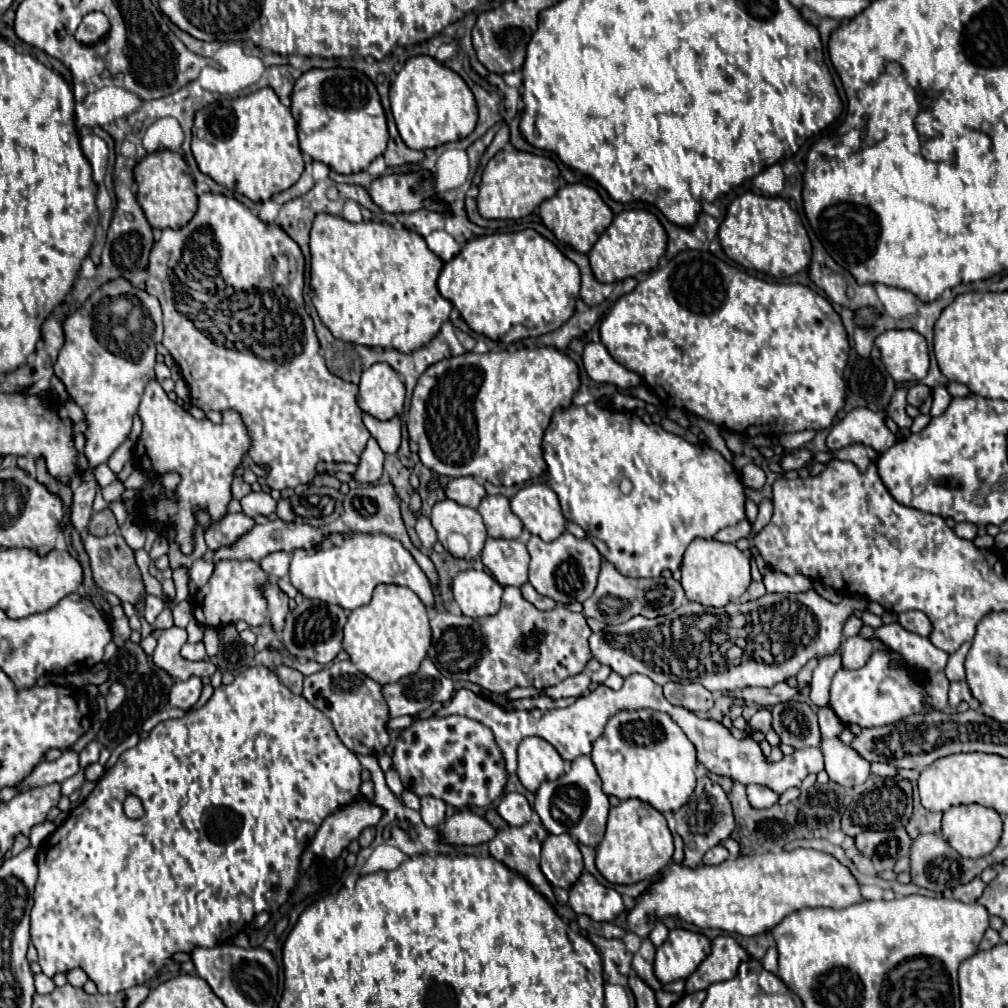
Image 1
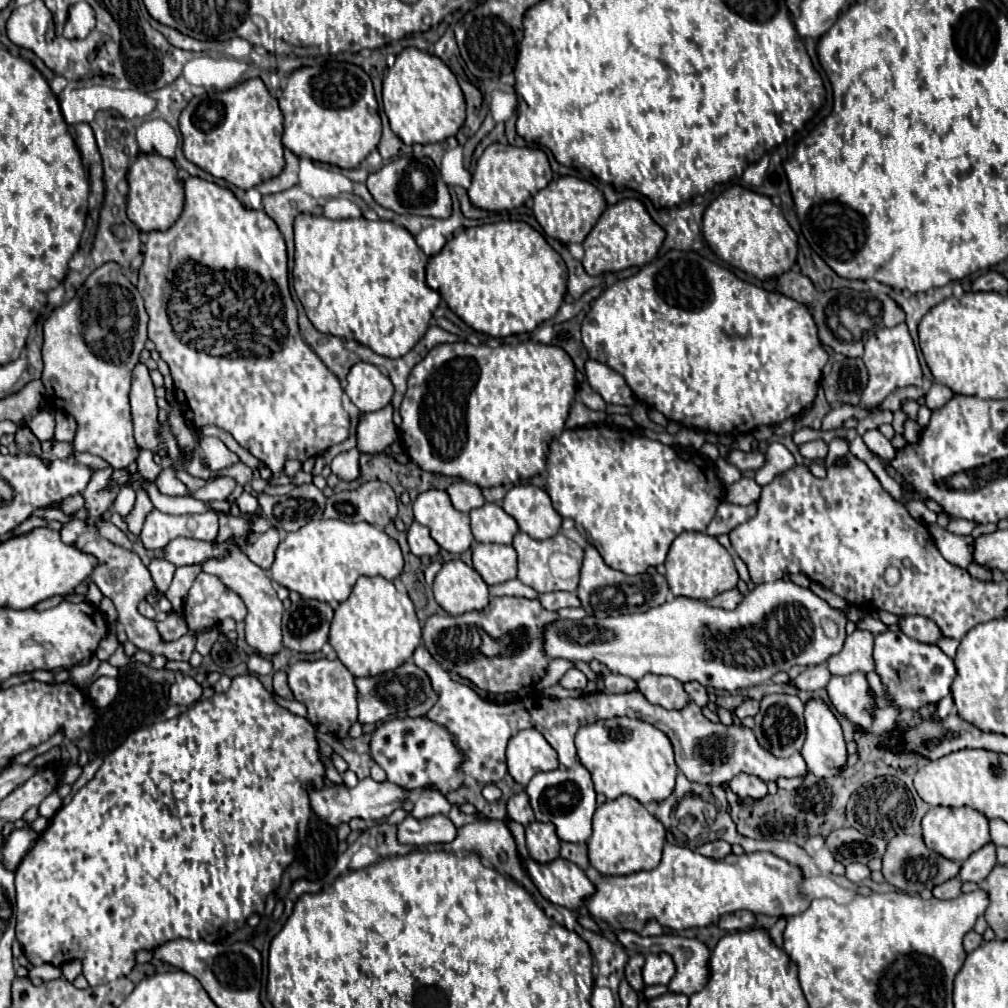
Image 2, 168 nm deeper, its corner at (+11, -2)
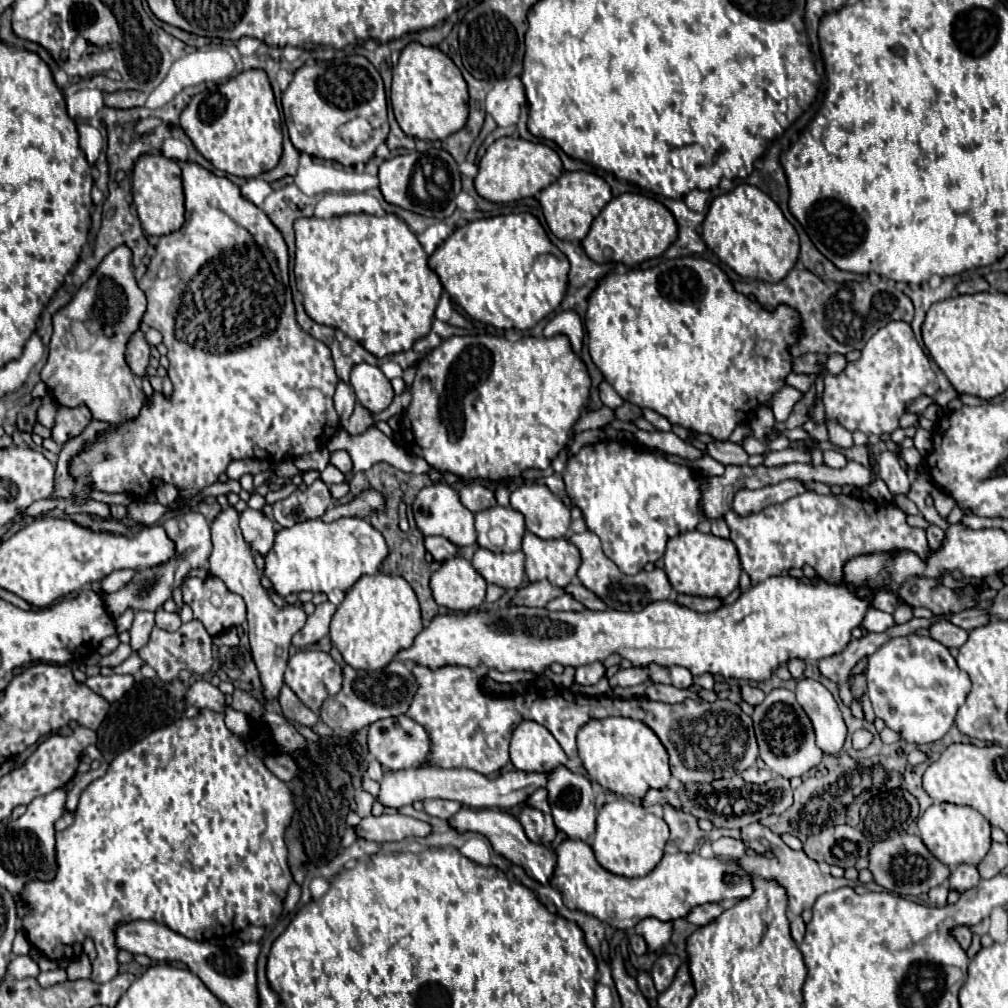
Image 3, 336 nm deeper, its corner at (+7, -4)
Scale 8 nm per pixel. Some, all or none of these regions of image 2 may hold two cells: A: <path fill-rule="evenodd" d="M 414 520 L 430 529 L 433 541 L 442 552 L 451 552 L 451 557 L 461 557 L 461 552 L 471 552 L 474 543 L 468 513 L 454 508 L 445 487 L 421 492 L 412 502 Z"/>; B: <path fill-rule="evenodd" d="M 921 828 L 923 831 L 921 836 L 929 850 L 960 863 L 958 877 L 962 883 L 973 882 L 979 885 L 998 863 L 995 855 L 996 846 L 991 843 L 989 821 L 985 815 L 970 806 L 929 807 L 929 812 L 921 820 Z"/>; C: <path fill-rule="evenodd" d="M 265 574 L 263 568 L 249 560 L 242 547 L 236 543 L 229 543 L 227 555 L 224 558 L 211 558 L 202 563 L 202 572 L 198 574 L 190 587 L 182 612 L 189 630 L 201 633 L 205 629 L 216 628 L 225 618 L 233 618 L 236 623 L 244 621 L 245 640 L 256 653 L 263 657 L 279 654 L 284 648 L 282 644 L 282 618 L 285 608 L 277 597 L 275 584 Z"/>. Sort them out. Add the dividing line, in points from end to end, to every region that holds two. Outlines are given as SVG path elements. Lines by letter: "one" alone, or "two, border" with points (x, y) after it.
A: one
B: two, border (990, 843), (986, 843), (960, 863)
C: two, border (202, 572), (205, 571), (214, 575), (240, 597), (245, 607), (244, 620)

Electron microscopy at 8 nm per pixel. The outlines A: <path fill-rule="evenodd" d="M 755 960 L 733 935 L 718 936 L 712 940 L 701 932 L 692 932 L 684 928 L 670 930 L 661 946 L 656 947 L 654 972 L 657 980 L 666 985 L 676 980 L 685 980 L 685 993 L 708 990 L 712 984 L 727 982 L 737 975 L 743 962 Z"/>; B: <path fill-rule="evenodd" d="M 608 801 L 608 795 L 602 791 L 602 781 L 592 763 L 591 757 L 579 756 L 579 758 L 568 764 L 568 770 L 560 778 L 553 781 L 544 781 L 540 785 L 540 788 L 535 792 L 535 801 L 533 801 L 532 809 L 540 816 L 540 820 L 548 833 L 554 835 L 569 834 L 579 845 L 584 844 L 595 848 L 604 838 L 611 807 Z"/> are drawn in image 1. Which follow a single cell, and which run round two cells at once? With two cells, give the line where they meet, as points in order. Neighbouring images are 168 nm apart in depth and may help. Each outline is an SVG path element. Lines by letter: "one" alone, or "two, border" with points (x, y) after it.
A: two, border (711, 940), (708, 954), (693, 972), (684, 979)
B: one

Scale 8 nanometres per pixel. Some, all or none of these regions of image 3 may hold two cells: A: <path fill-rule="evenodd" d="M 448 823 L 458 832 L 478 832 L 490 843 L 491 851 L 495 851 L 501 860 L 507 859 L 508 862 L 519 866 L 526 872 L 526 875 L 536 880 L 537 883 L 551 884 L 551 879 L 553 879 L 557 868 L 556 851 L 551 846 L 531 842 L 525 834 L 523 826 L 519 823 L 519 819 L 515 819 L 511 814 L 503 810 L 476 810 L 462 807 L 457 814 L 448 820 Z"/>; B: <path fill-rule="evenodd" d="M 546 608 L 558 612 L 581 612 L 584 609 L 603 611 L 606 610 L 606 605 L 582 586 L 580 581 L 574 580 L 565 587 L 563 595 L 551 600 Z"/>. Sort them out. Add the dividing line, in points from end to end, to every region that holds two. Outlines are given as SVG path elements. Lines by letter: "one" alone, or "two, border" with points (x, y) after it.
A: one
B: two, border (564, 593), (569, 594), (585, 608)

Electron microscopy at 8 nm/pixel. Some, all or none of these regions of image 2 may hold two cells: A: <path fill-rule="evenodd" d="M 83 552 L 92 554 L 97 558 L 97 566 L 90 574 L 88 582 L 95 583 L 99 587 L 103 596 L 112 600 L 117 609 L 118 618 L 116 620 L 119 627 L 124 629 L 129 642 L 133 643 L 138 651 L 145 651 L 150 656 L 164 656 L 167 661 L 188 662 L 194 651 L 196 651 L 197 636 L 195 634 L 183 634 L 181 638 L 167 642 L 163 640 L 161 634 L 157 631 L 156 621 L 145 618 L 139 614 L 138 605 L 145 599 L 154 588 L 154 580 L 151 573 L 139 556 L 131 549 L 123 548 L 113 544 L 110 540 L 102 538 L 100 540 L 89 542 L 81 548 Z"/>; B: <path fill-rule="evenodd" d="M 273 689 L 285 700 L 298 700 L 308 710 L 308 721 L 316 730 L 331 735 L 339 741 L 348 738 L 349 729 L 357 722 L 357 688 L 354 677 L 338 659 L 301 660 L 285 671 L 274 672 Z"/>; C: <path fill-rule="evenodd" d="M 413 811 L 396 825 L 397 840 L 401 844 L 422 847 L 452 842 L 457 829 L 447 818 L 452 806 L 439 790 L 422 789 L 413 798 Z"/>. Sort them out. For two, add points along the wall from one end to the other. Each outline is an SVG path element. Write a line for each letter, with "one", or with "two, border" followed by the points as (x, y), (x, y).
A: one
B: two, border (286, 670), (288, 687), (294, 697)
C: two, border (409, 815), (413, 815), (418, 819), (437, 813), (446, 815)

